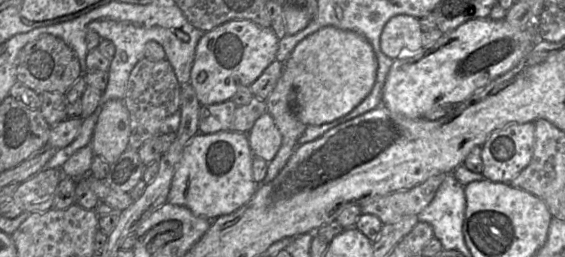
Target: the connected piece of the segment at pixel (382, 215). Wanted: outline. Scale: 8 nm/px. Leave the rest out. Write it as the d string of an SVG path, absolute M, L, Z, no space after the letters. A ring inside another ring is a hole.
M435 175L411 189L365 201L360 206L361 213L377 216L383 225L418 215L432 201L446 175Z

